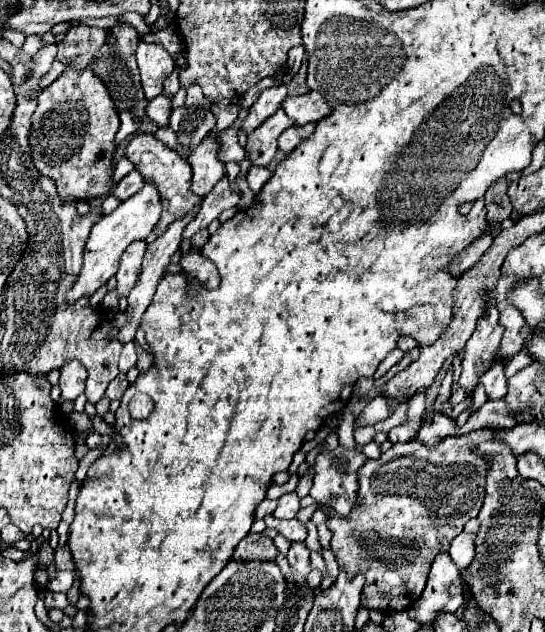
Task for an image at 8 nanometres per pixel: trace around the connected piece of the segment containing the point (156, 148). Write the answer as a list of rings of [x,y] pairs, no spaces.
[[[139,135],[139,137],[133,137],[131,143],[127,145],[127,151],[125,151],[125,157],[129,161],[135,163],[137,171],[143,175],[145,181],[155,181],[157,183],[157,189],[161,193],[161,203],[163,203],[163,215],[159,219],[159,223],[155,225],[155,233],[157,235],[163,235],[167,231],[167,227],[177,221],[179,217],[187,215],[191,209],[195,209],[203,197],[195,195],[191,191],[191,165],[187,159],[183,159],[177,151],[165,147],[161,141],[157,141],[153,135]]]

